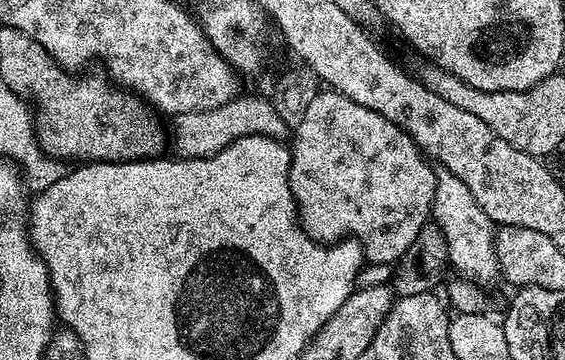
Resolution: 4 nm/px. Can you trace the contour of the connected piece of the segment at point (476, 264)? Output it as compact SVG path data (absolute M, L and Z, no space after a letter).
M441 167L435 168L436 191L434 192L434 207L432 210L433 224L438 224L441 236L444 238L444 248L451 266L458 268L457 276L467 281L473 281L479 287L487 287L500 277L500 258L494 249L494 234L496 226L484 215L480 203L468 191L461 179L456 179L452 171Z

